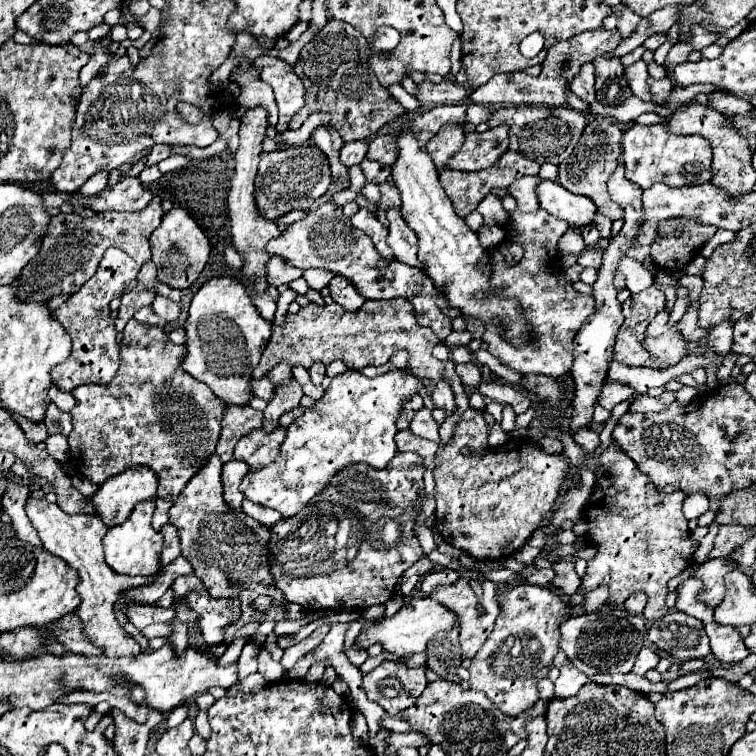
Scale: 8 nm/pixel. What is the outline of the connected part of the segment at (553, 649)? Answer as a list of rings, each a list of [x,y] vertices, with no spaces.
[[[529,582],[513,586],[503,596],[501,614],[497,616],[493,632],[471,660],[471,688],[485,692],[487,698],[509,716],[521,714],[533,706],[533,702],[539,700],[537,684],[547,678],[549,670],[553,668],[553,658],[559,652],[559,628],[573,616],[575,606],[571,606],[551,588],[535,586]]]

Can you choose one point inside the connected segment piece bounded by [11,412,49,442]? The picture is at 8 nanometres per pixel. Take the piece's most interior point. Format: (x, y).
(36, 431)

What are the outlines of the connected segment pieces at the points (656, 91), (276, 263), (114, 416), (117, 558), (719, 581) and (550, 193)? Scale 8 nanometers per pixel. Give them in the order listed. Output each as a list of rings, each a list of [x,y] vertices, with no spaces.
[[[649,78],[649,88],[651,88],[651,94],[653,94],[653,102],[659,104],[659,106],[665,106],[665,102],[667,102],[669,96],[671,96],[673,84],[671,84],[669,78],[663,78],[663,80],[653,80],[653,78]]]
[[[273,256],[271,262],[267,264],[267,282],[271,286],[281,286],[281,284],[289,284],[295,278],[301,278],[303,270],[297,266],[291,266],[287,260],[283,260],[281,256]]]
[[[129,320],[123,330],[123,340],[119,348],[121,366],[109,384],[81,384],[71,392],[77,400],[77,406],[71,410],[71,464],[81,476],[89,478],[93,484],[103,484],[107,478],[121,474],[133,466],[147,466],[157,472],[157,496],[175,502],[177,494],[185,488],[185,482],[201,468],[201,462],[205,462],[205,458],[215,452],[217,438],[221,432],[223,408],[227,404],[217,398],[207,384],[197,378],[191,378],[191,374],[181,370],[181,356],[185,348],[183,344],[169,342],[163,328]]]
[[[141,502],[135,506],[131,516],[117,528],[109,528],[103,546],[105,546],[105,562],[107,566],[125,576],[153,576],[159,570],[159,556],[163,548],[163,538],[157,530],[151,526],[153,516],[153,502]]]
[[[717,558],[717,560],[709,560],[705,564],[697,566],[697,572],[693,574],[695,578],[703,580],[703,590],[701,590],[701,598],[705,600],[705,604],[709,606],[719,606],[727,588],[725,588],[725,574],[735,570],[737,562],[733,560],[725,560],[725,558]]]
[[[543,180],[537,186],[537,198],[541,206],[559,220],[565,220],[571,228],[581,228],[593,224],[597,208],[591,198],[575,196],[565,190],[559,182]]]

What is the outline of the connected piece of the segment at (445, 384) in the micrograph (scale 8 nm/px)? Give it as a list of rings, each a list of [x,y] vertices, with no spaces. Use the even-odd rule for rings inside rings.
[[[439,380],[433,388],[431,394],[433,402],[437,408],[447,410],[447,414],[451,414],[455,410],[455,400],[453,400],[453,390],[451,390],[451,382],[449,380]]]

